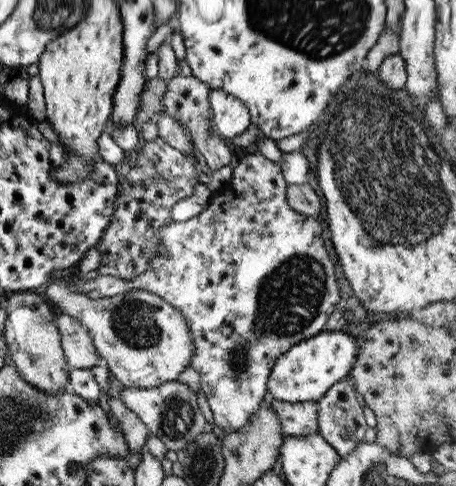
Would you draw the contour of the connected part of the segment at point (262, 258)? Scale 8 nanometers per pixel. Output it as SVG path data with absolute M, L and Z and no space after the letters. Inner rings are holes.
M257 152L238 153L231 165L231 176L227 186L221 192L217 192L215 196L208 198L207 206L197 216L193 216L193 218L189 218L184 222L169 222L169 224L160 229L156 236L162 250L154 254L152 262L151 260L148 262L148 268L137 275L136 278L120 280L113 276L97 274L93 280L86 280L80 273L70 273L67 270L61 273L61 275L65 274L65 278L72 284L72 288L82 294L96 290L99 292L100 297L111 297L141 290L155 294L164 302L169 303L169 306L173 306L177 312L181 312L181 316L185 316L185 324L189 326L189 332L191 332L189 340L193 342L193 348L195 348L188 366L199 373L200 390L205 395L207 404L212 412L213 423L224 431L223 435L229 434L233 430L241 430L249 422L247 418L251 418L259 410L261 400L267 397L267 379L269 379L271 366L276 363L281 354L287 353L289 347L323 331L325 321L336 309L336 304L340 300L340 291L337 289L336 279L333 276L333 264L328 260L327 250L325 250L321 239L321 226L313 217L305 217L305 215L299 214L287 206L287 202L285 202L285 187L287 187L287 184L281 174L278 163L267 160Z

